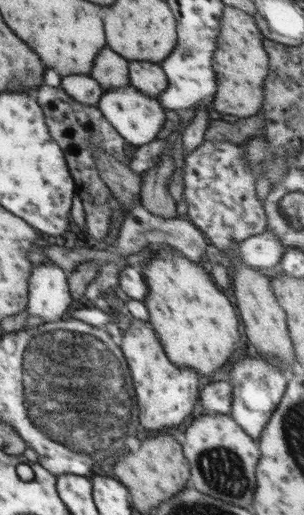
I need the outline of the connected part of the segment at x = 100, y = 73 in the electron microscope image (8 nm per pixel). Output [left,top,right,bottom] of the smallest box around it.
[89,48,130,92]

